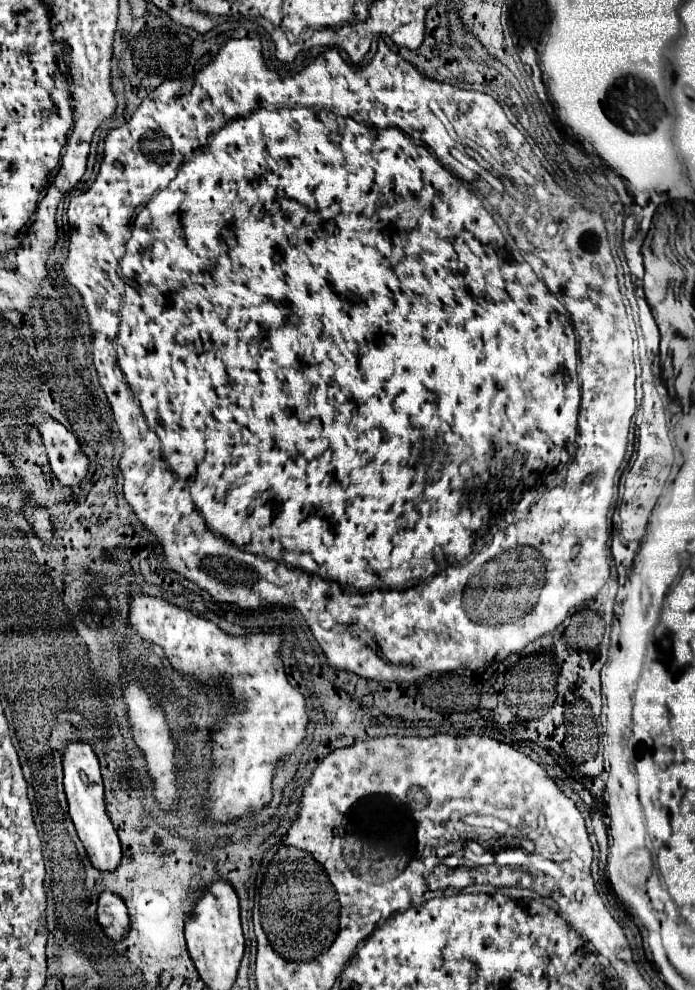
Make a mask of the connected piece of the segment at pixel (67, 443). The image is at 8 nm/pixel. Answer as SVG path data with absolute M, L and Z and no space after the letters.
M40 415L36 425L50 459L50 467L62 485L78 485L88 469L88 459L82 453L76 437L56 419Z

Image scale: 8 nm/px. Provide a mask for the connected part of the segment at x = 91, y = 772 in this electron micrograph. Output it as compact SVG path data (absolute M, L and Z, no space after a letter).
M70 741L64 745L62 751L62 767L64 767L64 789L68 799L68 813L74 821L74 827L78 831L80 841L86 847L86 853L94 867L98 869L114 869L122 859L120 839L116 835L116 829L112 827L110 815L106 811L104 803L104 783L100 775L100 763L96 759L94 749L84 741Z

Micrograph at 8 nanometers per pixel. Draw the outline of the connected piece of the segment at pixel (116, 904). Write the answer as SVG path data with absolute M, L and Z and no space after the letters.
M104 891L98 899L98 923L112 939L122 939L128 931L128 911L124 899L112 891Z

